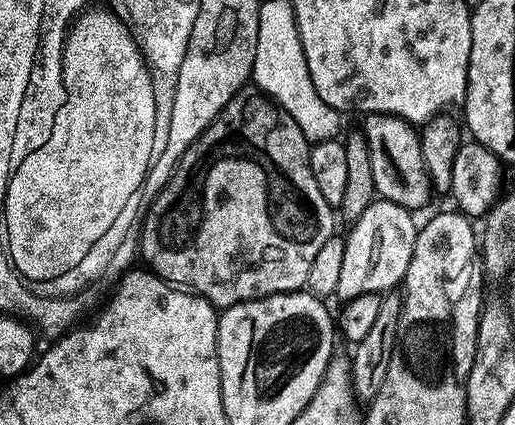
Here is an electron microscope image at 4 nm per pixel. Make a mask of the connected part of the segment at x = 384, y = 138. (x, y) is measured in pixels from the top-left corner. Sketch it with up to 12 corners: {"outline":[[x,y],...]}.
{"outline":[[367,115],[376,193],[413,212],[428,198],[418,134]]}

